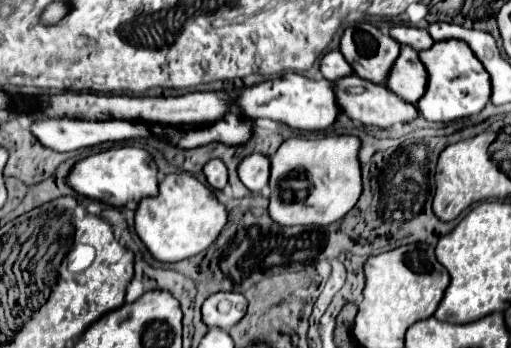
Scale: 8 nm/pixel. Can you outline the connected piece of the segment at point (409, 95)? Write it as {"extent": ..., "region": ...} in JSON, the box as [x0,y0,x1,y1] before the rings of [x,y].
{"extent":[386,47,428,103],"region":[[[402,47],[402,53],[392,67],[386,87],[404,101],[418,103],[420,95],[424,95],[426,83],[428,83],[428,73],[424,63],[420,63],[418,53],[412,47]]]}

